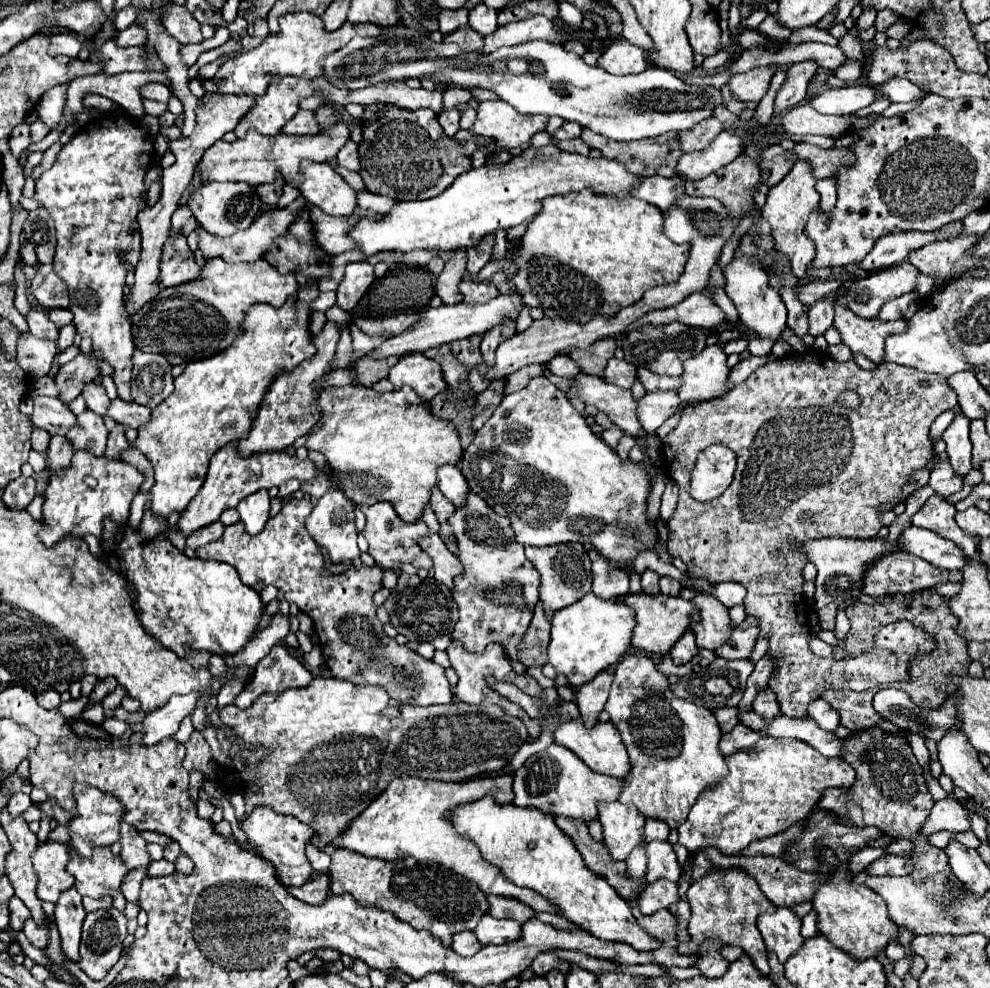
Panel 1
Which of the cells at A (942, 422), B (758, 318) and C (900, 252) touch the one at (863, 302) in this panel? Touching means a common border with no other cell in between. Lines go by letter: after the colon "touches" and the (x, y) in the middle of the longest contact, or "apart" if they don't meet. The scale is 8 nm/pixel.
A: apart
B: apart
C: touches (888, 266)

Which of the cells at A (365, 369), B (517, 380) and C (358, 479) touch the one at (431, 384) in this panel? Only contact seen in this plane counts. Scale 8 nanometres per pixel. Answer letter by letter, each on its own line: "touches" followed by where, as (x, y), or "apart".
A: touches (391, 367)
B: apart
C: touches (414, 391)

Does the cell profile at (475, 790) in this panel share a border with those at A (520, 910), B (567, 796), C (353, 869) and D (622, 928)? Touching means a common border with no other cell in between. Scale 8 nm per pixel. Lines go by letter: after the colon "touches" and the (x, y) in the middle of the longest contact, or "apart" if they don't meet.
A: touches (517, 898)
B: touches (512, 783)
C: touches (449, 869)
D: touches (484, 857)

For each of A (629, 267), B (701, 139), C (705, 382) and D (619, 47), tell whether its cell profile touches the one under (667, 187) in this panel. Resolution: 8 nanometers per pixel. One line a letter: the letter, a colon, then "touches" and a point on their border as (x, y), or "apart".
A: touches (648, 202)
B: apart
C: apart
D: apart

